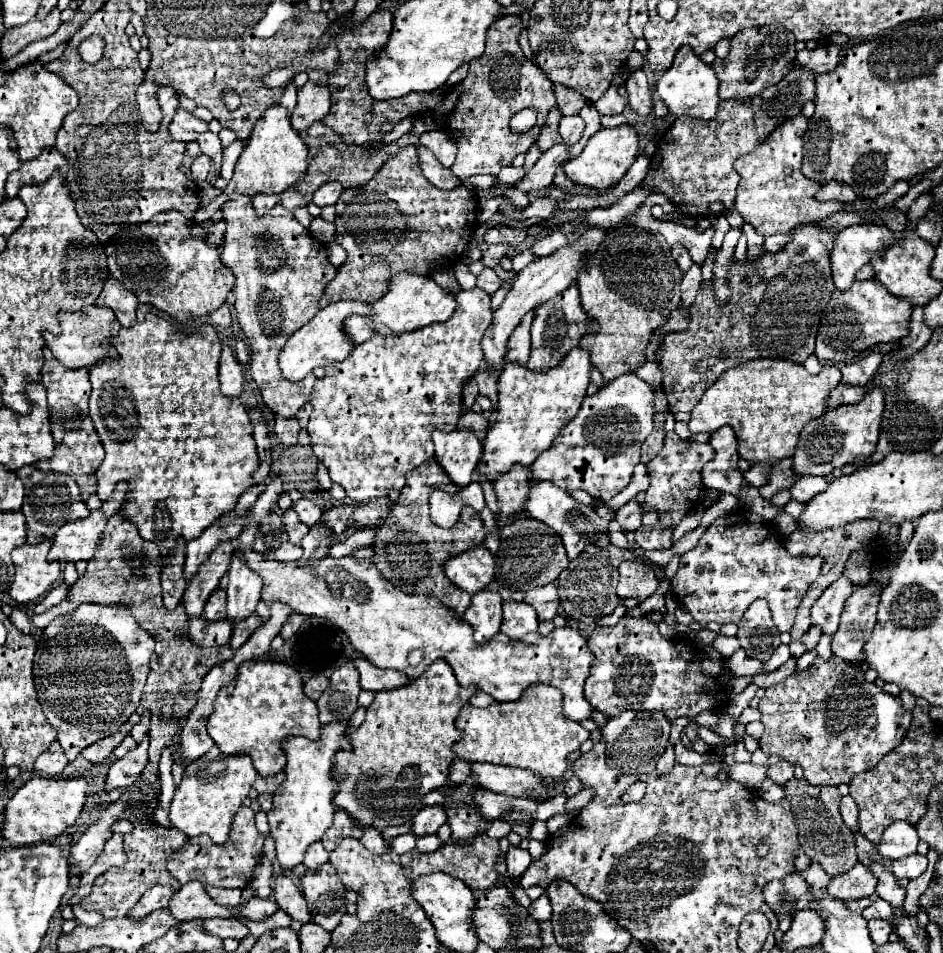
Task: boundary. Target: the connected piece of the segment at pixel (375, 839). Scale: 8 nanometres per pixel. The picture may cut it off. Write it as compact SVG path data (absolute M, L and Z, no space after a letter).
M366 827L364 835L360 837L360 843L364 847L368 847L372 853L382 853L388 851L388 843L382 837L382 831L378 831L376 827Z

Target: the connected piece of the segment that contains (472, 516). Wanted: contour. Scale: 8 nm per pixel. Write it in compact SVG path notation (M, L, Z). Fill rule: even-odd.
M436 459L424 461L420 467L412 469L406 475L406 485L400 491L398 501L392 505L392 515L384 519L380 527L374 529L374 543L370 549L374 551L372 563L378 567L380 573L386 575L388 581L392 581L394 587L402 589L408 595L424 595L424 597L436 597L442 599L446 607L450 607L456 615L464 615L470 603L470 595L466 591L460 591L450 579L444 575L444 563L448 557L456 557L464 553L468 547L476 547L484 543L488 531L484 529L484 523L472 507L464 507L460 521L452 527L445 529L433 524L430 520L428 497L432 489L442 489L446 493L460 493L462 487L456 487L448 479L448 473L436 463Z

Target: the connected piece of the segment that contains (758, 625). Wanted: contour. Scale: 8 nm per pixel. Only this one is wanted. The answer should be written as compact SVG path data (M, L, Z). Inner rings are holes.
M756 599L742 621L738 623L738 641L746 649L748 657L756 657L760 661L768 661L774 649L780 645L780 631L772 623L772 615L768 603L764 599Z

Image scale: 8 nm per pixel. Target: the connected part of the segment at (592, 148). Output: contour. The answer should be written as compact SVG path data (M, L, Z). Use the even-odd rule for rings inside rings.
M624 123L624 125L612 127L612 129L600 129L598 133L594 133L590 137L590 141L586 143L584 151L578 157L566 161L562 165L562 171L574 183L588 185L592 189L604 191L604 189L614 187L624 177L624 173L628 171L628 167L634 163L636 157L638 157L638 135L636 135L632 125Z

